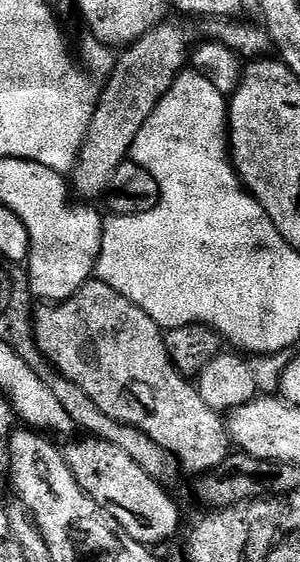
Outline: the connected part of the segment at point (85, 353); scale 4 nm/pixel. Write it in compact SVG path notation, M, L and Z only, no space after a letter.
M93 277L71 298L38 306L33 312L33 335L52 370L67 377L67 381L75 381L75 385L79 385L79 389L83 389L83 393L87 393L107 417L115 417L115 421L139 429L151 437L151 441L167 449L186 472L213 473L228 460L231 440L226 420L211 409L203 397L199 397L190 380L177 372L167 353L159 324L146 311L139 309L139 305L123 297L123 293L111 289L111 285Z

